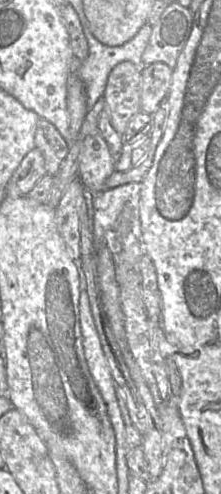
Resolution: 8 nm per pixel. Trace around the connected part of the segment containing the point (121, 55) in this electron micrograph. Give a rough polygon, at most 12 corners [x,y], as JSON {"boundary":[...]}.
{"boundary":[[82,28],[89,53],[75,75],[84,84],[88,110],[103,97],[117,64],[138,67],[152,28],[130,41],[100,43]]}

